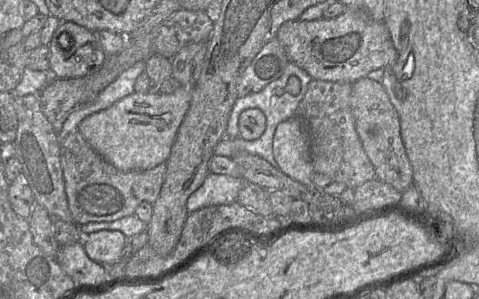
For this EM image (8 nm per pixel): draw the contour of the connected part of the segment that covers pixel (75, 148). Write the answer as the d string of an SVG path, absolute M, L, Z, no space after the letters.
M79 131L60 142L60 160L65 192L73 221L78 226L112 222L132 216L143 202L154 204L165 181L167 163L139 172L122 172L104 160L86 142Z

